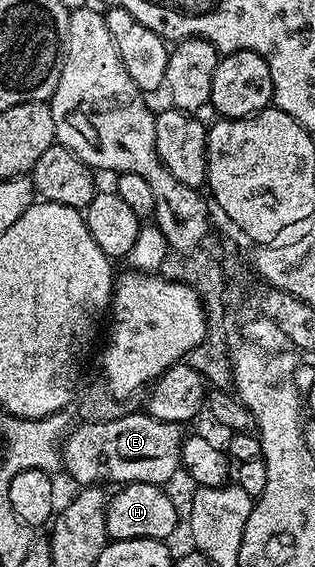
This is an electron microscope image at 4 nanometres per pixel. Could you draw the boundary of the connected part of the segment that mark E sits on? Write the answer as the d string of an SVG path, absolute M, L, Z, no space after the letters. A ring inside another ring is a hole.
M127 412L122 418L108 420L104 423L82 422L75 425L65 435L64 449L60 458L64 463L64 470L71 474L76 481L82 482L83 487L95 484L106 484L102 482L147 482L153 486L162 486L169 483L170 477L176 473L181 465L181 446L184 439L183 427L177 422L161 422L151 416L149 412L134 414Z

